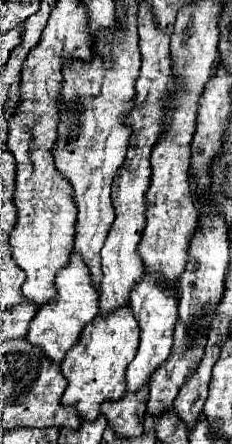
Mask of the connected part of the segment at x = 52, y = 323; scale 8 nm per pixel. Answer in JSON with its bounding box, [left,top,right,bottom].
[27,251,99,363]

